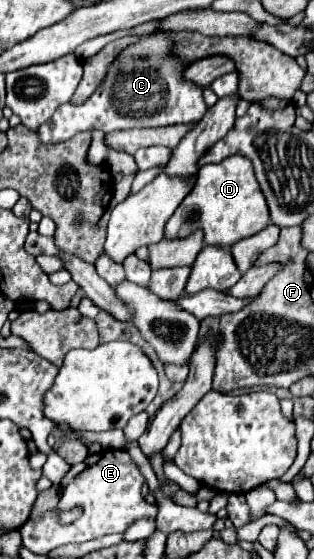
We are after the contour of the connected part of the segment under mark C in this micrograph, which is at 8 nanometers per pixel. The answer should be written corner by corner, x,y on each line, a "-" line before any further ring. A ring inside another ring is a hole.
157,31
157,35
127,47
109,67
109,73
101,83
101,87
83,105
65,103
55,111
55,117
51,117
47,123
39,127
41,141
61,143
81,131
93,131
93,129
111,133
111,131
135,129
135,127
197,123
207,111
207,105
203,101
203,91
197,85
181,79
185,65
167,57
167,51
171,47
167,35
171,33
-
143,123
157,123
157,125
143,125

